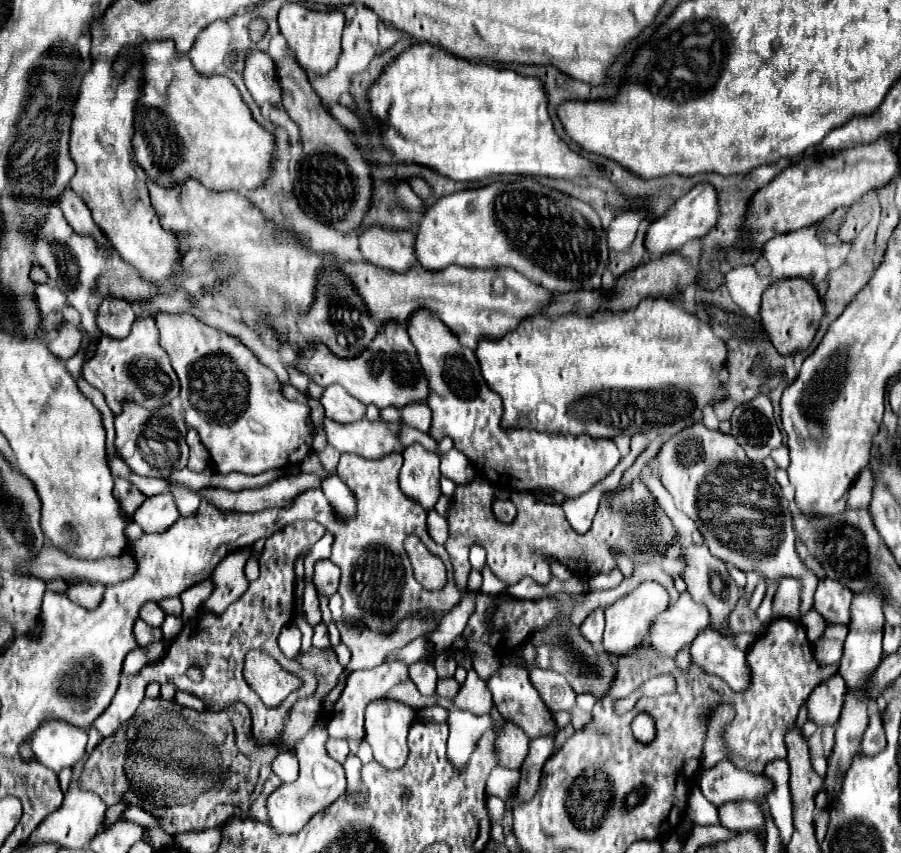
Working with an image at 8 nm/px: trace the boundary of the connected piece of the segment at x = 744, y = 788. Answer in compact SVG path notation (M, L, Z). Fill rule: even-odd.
M724 759L716 767L702 773L698 787L712 805L722 807L724 803L736 799L748 799L754 803L766 799L766 795L774 789L774 783L764 773L752 775L752 771L744 771Z

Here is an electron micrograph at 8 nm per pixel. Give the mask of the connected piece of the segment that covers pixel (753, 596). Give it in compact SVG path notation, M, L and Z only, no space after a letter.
M760 581L760 583L756 585L756 589L746 597L746 605L748 605L748 609L750 609L750 611L756 611L762 603L764 595L766 595L766 581Z

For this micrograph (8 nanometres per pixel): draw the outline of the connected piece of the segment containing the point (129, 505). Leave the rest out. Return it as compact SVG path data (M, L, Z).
M114 477L114 495L116 495L116 499L120 501L120 505L122 505L122 509L124 509L124 513L126 515L134 515L134 511L144 503L144 499L146 499L146 495L138 489L138 487L134 487L132 483L128 483L126 479L120 479L120 477Z

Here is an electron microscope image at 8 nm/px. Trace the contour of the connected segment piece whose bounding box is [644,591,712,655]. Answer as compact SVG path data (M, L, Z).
M684 591L678 601L654 621L652 633L644 645L650 645L654 651L664 655L676 655L676 651L692 643L700 631L708 629L710 623L712 619L708 617L708 609Z

